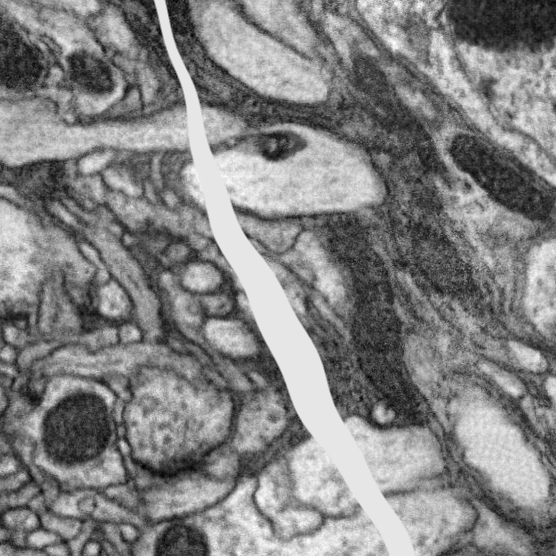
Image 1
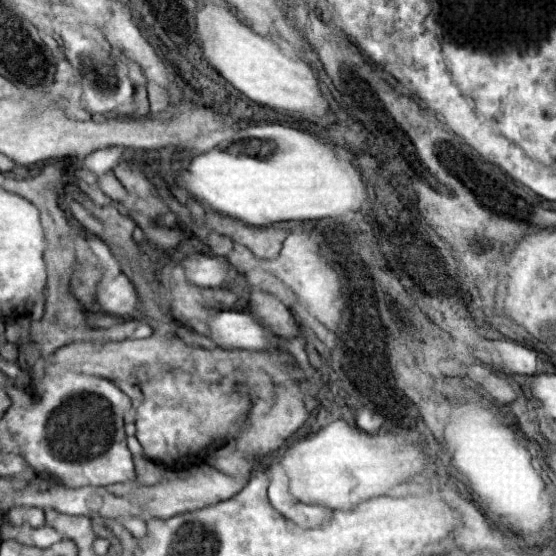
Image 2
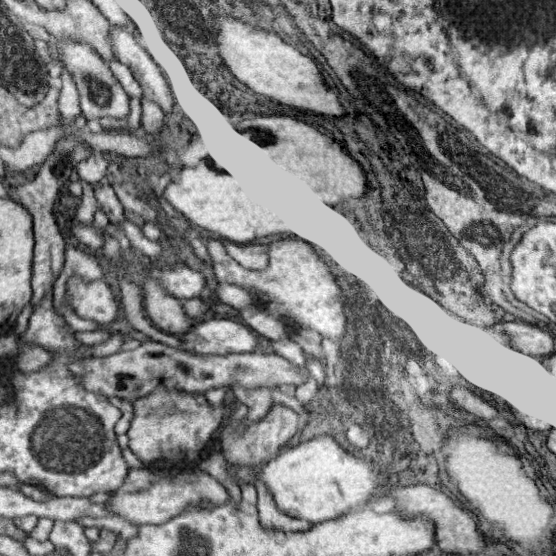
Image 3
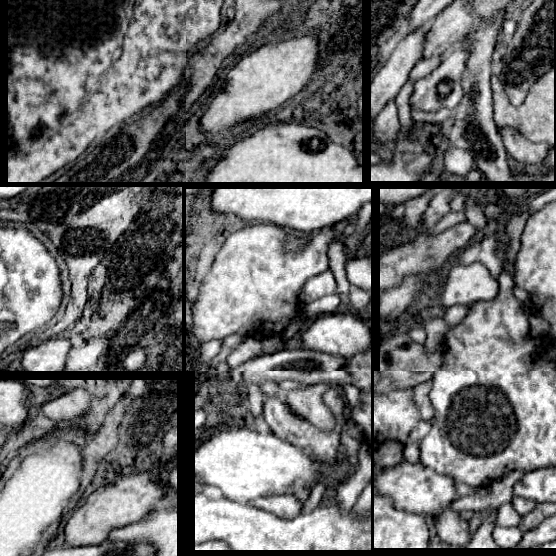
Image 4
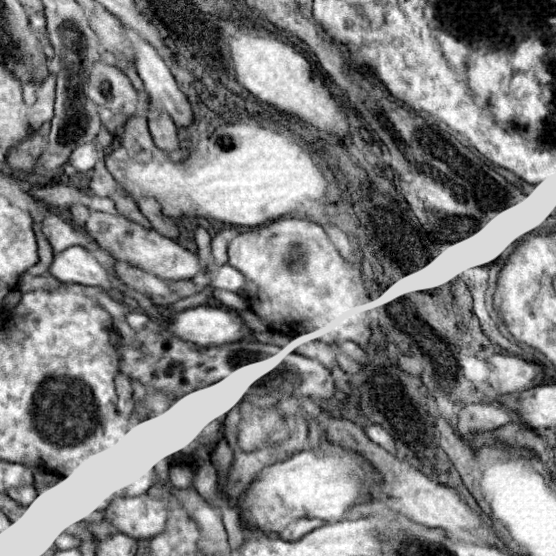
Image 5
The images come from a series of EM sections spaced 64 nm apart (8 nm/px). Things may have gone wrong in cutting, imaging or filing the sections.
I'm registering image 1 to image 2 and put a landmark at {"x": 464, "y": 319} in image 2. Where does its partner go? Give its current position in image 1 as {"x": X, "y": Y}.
{"x": 473, "y": 316}

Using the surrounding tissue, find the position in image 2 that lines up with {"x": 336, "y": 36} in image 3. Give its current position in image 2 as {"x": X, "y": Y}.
{"x": 332, "y": 40}

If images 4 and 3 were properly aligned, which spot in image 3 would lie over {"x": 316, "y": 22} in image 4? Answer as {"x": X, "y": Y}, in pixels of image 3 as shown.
{"x": 234, "y": 22}

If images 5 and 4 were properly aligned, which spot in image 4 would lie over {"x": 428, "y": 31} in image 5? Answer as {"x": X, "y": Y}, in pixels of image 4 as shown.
{"x": 123, "y": 41}

